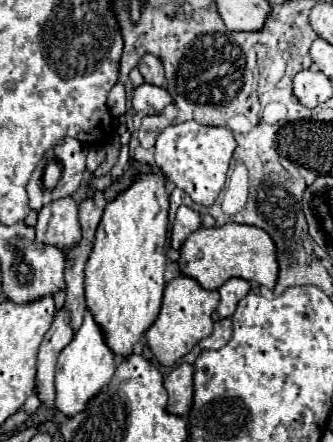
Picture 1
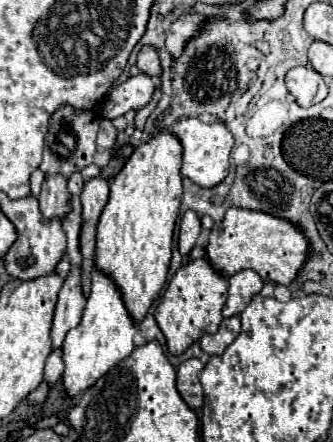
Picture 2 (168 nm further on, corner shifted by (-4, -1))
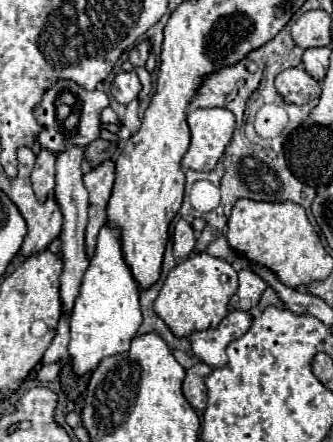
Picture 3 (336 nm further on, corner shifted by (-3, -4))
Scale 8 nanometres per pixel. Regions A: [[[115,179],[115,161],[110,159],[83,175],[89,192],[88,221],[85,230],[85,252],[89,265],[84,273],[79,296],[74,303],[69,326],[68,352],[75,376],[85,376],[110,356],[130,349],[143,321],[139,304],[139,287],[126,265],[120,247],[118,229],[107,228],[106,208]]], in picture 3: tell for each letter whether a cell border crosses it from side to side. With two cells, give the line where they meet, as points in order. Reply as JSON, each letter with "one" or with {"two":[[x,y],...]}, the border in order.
{"A":{"two":[[104,226],[97,234],[91,259]]}}

